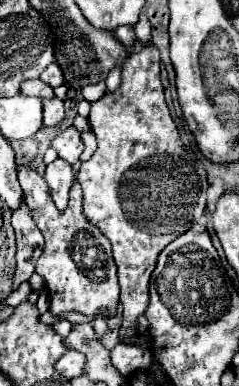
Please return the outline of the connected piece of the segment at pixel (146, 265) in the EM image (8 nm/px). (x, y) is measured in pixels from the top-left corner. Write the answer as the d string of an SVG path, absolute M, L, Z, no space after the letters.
M136 43L128 51L122 65L122 83L116 91L106 91L98 101L92 103L88 115L90 127L98 137L96 153L82 163L78 183L84 189L84 215L92 221L112 243L114 261L120 279L120 305L122 305L122 327L120 339L134 339L138 335L138 317L148 309L148 283L156 267L160 251L184 231L188 231L206 211L206 189L208 179L204 167L196 165L180 143L178 129L164 101L164 87L160 81L160 53L152 43Z

